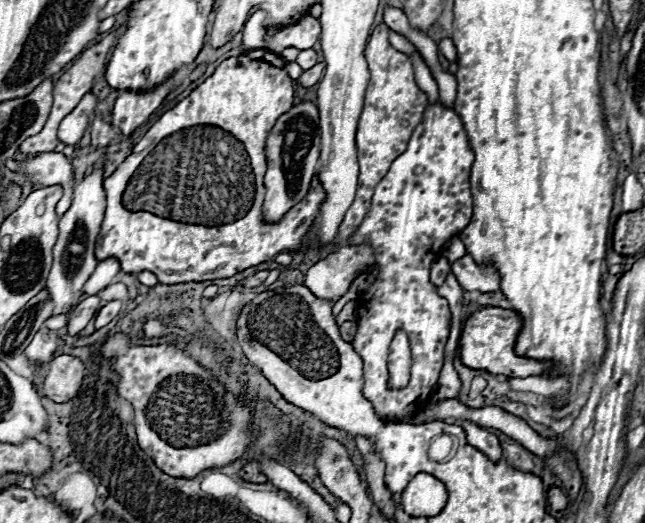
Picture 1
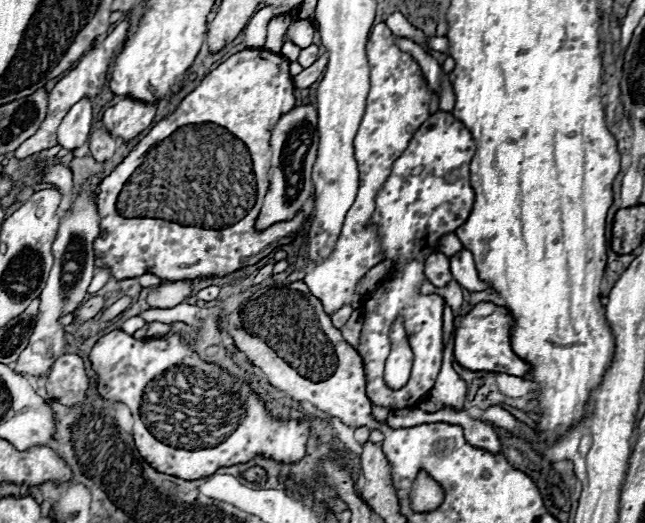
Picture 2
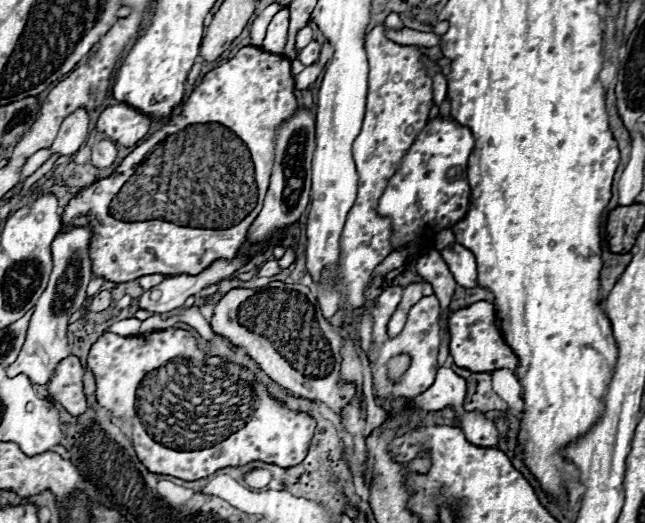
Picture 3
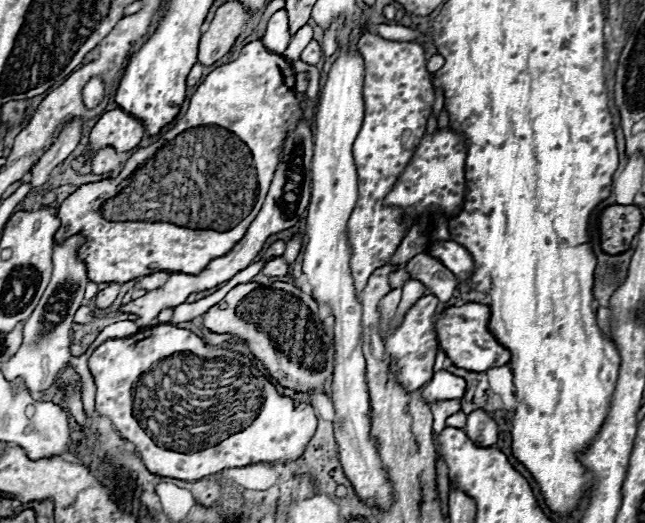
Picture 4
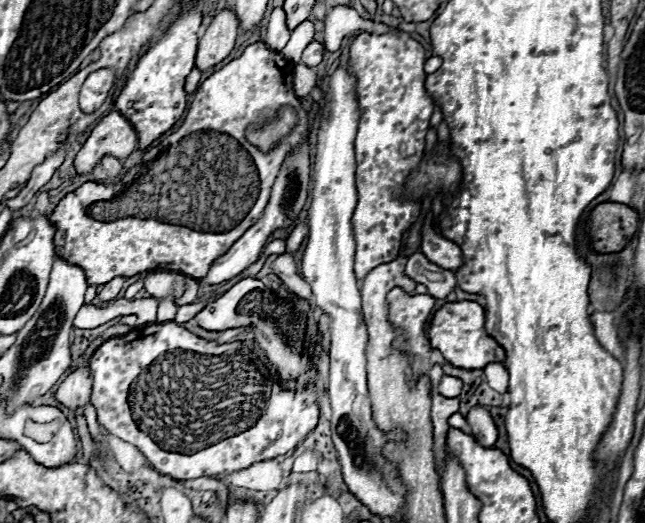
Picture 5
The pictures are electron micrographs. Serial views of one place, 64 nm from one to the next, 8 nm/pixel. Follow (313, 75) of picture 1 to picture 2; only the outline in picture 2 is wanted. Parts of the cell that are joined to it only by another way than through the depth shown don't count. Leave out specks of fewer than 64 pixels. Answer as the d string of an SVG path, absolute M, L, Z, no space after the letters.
M324 52L324 54L322 54L310 68L304 68L298 76L294 76L294 84L296 84L296 88L298 88L298 90L310 88L310 86L320 78L320 74L324 72L326 62L328 62L328 54Z

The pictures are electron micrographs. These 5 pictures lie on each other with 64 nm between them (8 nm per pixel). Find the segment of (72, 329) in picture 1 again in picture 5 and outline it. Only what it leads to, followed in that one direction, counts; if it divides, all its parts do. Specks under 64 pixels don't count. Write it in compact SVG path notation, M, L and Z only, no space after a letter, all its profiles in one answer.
M114 278L114 280L110 280L108 284L104 284L104 288L102 288L102 292L100 292L100 300L102 300L102 302L114 300L116 294L122 290L124 280L126 280L126 278Z

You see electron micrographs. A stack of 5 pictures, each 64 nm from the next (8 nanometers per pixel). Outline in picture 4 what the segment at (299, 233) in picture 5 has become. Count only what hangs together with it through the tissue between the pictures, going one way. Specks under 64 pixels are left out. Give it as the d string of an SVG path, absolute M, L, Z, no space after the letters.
M294 234L288 242L286 242L286 252L284 252L284 260L288 262L294 262L298 252L300 252L300 246L302 246L302 236L300 234Z

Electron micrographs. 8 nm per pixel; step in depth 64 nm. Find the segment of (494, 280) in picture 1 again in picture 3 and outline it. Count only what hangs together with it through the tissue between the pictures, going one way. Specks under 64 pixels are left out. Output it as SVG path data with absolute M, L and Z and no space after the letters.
M454 244L452 248L440 250L440 256L448 264L450 272L454 274L456 282L464 288L476 288L476 262L474 254L466 250L460 244Z

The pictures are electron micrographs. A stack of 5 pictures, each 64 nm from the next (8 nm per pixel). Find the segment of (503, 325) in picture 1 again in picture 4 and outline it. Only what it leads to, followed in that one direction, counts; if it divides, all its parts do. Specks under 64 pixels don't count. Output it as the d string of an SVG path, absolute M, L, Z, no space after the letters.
M468 302L462 306L448 306L436 320L436 340L446 356L452 360L454 366L472 370L472 372L486 372L494 366L506 366L510 360L508 350L488 332L490 308L484 304Z

